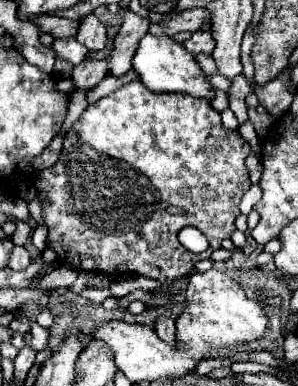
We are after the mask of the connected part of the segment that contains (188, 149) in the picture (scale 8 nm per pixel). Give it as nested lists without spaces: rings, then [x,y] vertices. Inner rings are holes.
[[[140,80],[128,82],[122,88],[114,90],[112,94],[108,94],[106,98],[102,98],[100,102],[88,106],[82,116],[74,122],[74,126],[66,132],[64,136],[64,148],[60,152],[60,158],[56,160],[54,166],[50,166],[48,170],[42,170],[36,174],[34,178],[34,186],[40,194],[42,200],[42,218],[50,230],[48,234],[48,248],[54,250],[56,260],[62,266],[74,268],[74,270],[82,270],[82,272],[96,272],[96,274],[104,274],[104,276],[112,276],[112,278],[122,278],[122,276],[132,276],[132,274],[140,274],[146,278],[154,278],[154,280],[180,280],[182,276],[188,276],[194,272],[194,264],[198,260],[210,258],[210,252],[220,248],[220,242],[224,238],[230,238],[230,234],[236,230],[234,228],[234,220],[238,218],[240,210],[240,198],[242,194],[250,188],[250,180],[248,180],[248,168],[244,164],[244,158],[250,154],[250,146],[248,142],[236,132],[230,132],[222,126],[220,114],[210,106],[210,102],[206,98],[194,98],[194,96],[186,96],[186,94],[174,94],[174,92],[152,92],[148,90]],[[170,206],[172,208],[182,208],[186,212],[186,216],[178,216],[178,214],[170,214]],[[186,226],[194,226],[198,228],[210,242],[208,252],[202,254],[194,254],[190,250],[186,250],[180,242],[178,242],[178,232]]]

